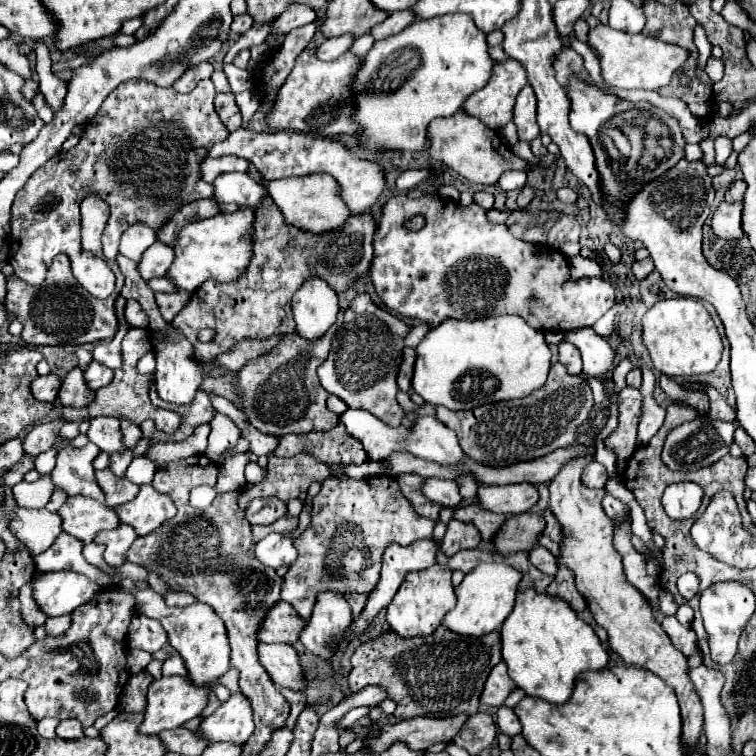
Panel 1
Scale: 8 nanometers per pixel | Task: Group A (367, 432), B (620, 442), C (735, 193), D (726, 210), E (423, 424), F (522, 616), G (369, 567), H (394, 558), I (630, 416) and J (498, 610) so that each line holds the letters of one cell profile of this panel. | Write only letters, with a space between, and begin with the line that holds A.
A E
B I
C
D
F
G
H
J

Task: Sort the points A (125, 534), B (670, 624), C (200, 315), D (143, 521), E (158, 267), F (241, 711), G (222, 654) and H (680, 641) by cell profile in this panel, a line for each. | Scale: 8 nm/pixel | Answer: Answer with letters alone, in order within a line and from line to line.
A
B H
C
D
E
F
G

